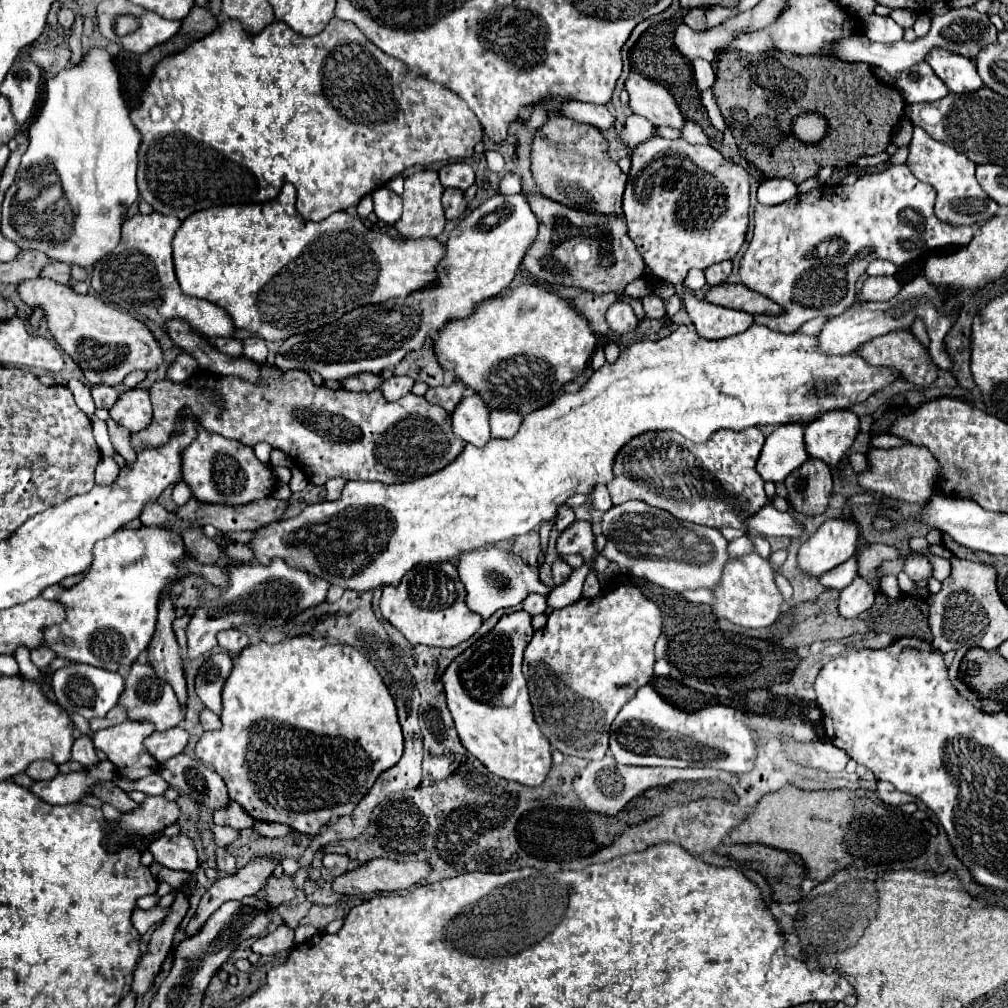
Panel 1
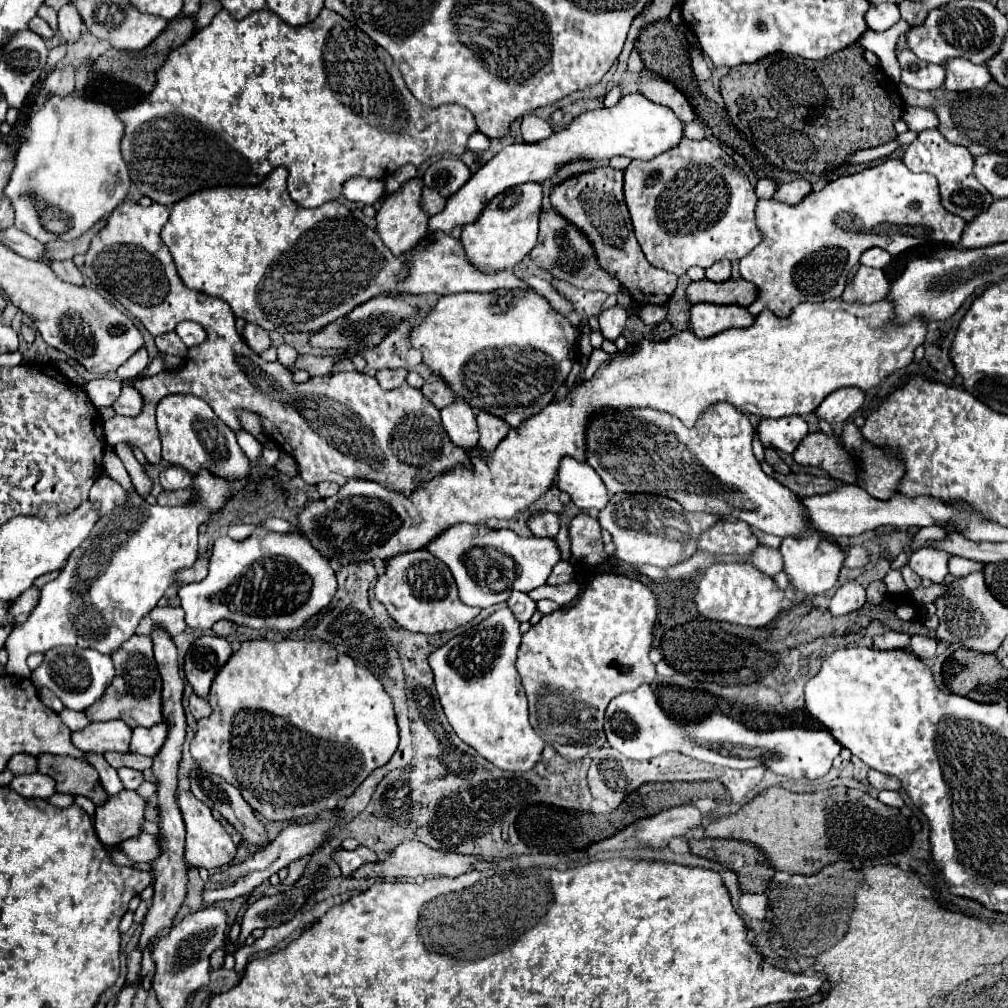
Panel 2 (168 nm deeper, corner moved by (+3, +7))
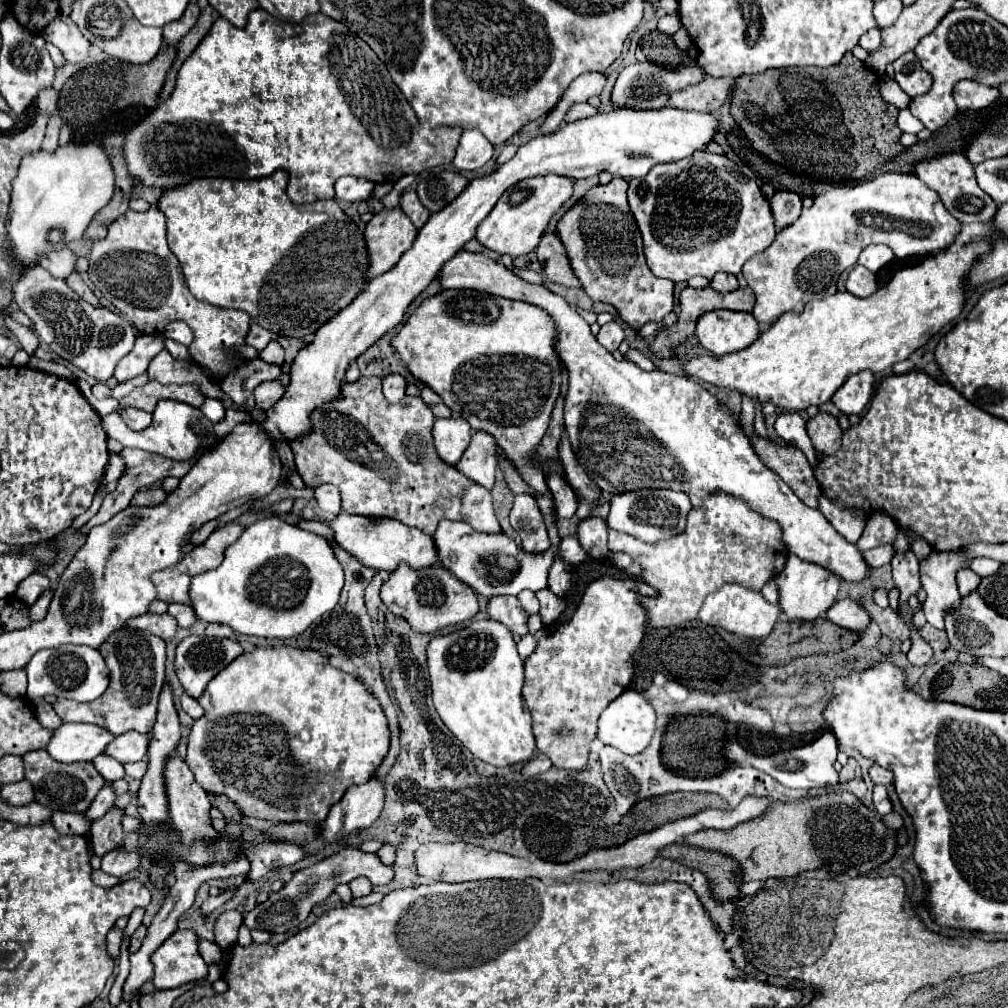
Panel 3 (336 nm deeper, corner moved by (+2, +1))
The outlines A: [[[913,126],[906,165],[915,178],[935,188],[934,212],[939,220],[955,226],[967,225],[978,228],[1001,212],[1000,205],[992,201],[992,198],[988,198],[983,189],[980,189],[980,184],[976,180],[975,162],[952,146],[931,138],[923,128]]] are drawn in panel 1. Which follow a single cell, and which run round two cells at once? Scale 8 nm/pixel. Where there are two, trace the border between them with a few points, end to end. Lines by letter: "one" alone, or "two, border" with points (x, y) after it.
A: one

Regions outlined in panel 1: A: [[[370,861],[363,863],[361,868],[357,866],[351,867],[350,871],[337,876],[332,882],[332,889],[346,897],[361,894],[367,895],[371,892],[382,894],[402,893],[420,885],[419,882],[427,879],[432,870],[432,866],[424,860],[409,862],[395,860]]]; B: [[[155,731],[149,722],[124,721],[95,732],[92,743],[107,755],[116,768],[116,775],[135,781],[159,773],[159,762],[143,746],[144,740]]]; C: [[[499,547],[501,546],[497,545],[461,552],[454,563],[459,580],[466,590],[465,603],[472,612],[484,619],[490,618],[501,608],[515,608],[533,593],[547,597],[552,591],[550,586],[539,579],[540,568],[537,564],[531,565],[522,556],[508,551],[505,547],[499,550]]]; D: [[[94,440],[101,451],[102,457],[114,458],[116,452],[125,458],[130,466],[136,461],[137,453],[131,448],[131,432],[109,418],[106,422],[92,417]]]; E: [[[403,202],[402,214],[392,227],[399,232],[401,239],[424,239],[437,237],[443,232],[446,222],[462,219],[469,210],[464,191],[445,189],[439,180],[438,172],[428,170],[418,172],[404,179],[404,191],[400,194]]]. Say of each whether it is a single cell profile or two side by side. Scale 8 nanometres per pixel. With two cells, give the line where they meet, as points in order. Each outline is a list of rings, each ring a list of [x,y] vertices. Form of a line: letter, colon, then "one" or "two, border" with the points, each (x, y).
A: one
B: one
C: one
D: two, border (105, 422), (108, 439), (116, 451)
E: two, border (445, 189), (441, 194), (440, 200), (443, 217), (446, 221)

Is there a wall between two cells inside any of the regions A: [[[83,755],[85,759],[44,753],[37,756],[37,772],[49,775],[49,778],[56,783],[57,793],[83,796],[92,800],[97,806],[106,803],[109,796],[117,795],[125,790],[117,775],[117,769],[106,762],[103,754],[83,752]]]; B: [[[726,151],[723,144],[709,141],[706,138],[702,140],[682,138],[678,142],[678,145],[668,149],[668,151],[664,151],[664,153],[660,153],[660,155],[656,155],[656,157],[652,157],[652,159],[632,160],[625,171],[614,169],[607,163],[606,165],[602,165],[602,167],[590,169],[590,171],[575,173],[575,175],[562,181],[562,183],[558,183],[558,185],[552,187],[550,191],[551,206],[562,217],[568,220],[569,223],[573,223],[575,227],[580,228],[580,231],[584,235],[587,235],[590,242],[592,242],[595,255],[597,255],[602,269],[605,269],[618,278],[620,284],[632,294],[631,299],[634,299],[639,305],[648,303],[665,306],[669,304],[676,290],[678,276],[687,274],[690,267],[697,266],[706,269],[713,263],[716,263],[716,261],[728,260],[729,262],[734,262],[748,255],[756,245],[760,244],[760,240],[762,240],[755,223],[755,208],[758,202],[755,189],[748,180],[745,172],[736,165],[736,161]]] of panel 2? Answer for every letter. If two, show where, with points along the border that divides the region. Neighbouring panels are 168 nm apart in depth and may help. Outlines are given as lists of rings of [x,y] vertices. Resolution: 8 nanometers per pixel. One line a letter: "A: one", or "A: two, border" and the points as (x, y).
A: two, border (84, 759), (98, 773), (99, 782), (108, 796)
B: two, border (623, 171), (622, 194), (639, 247), (645, 258), (653, 266), (667, 270), (677, 276)

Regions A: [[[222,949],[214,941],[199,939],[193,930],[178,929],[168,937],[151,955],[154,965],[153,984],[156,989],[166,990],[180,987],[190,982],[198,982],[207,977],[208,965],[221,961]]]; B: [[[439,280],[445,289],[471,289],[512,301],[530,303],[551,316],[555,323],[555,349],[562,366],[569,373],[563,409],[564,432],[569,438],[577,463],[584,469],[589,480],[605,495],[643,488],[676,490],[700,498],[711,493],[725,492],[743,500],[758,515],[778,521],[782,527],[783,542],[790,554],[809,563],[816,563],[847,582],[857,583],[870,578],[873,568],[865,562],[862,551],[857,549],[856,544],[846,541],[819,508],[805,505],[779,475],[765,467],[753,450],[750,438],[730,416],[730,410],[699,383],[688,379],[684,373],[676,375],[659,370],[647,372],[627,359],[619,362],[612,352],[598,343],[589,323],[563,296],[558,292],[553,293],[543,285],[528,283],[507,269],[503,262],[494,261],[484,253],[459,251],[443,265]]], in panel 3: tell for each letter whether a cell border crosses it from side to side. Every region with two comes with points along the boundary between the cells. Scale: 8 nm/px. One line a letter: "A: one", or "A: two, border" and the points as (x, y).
A: two, border (199, 939), (197, 941), (199, 954), (208, 964)
B: one

